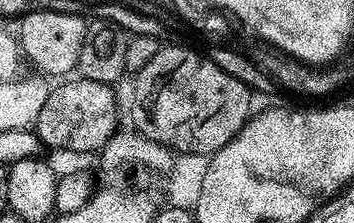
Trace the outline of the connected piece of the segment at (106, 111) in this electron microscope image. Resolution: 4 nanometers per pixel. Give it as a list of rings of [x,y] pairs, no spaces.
[[[70,77],[53,88],[40,109],[36,124],[38,136],[47,148],[53,150],[76,150],[81,153],[101,152],[111,137],[119,130],[118,103],[114,100],[115,88],[108,83]]]

